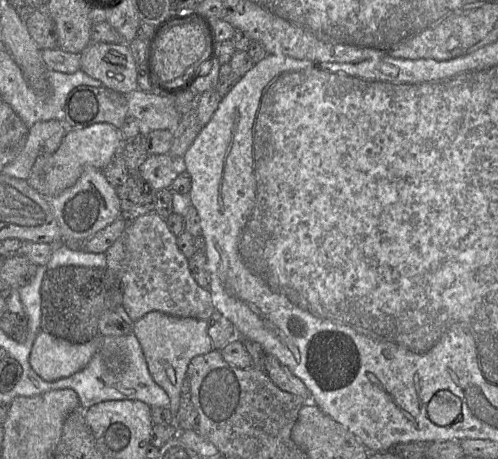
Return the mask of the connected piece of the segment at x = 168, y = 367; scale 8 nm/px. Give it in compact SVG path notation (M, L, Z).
M151 311L133 323L132 334L141 345L148 370L153 380L169 396L169 409L176 414L179 408L181 387L187 377L188 365L192 358L214 349L208 335L208 321L186 317L173 317Z

